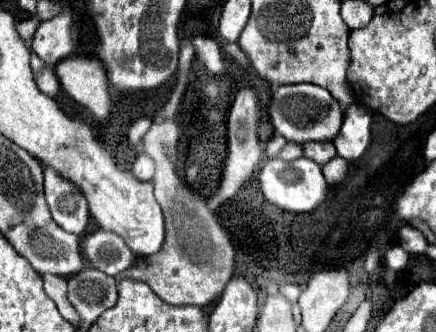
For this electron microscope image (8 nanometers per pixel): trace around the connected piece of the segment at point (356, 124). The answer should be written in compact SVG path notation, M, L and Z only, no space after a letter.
M357 103L349 105L343 127L339 129L339 135L333 139L337 155L341 155L347 161L359 159L369 145L371 135L369 127L371 127L371 111L365 105Z

